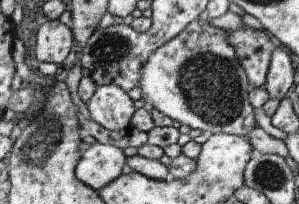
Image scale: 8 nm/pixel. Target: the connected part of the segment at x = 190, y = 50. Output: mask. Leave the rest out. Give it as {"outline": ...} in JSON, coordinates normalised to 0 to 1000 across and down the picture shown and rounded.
{"outline":[[[682,93],[642,103],[592,181],[528,230],[485,304],[465,426],[488,525],[518,529],[579,593],[632,613],[639,632],[706,642],[712,657],[786,657],[829,676],[860,623],[833,451],[846,436],[829,402],[823,348],[799,309],[779,225],[756,196],[749,142],[722,137]]]}

